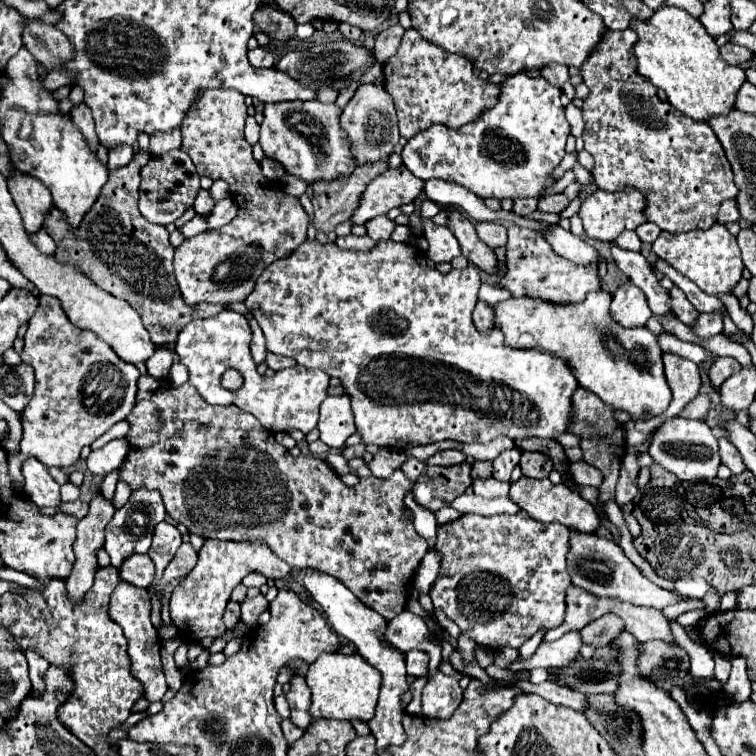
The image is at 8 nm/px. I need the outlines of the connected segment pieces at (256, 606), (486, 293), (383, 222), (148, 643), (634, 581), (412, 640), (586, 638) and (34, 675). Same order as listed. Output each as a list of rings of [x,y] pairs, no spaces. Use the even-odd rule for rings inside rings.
[[[258,594],[256,598],[246,598],[240,606],[242,606],[242,620],[254,626],[254,618],[258,618],[258,614],[268,608],[268,600],[264,594]]]
[[[482,284],[478,293],[478,299],[485,301],[491,306],[494,306],[498,302],[507,300],[511,297],[512,296],[508,290],[493,287],[488,284]]]
[[[376,216],[376,218],[368,220],[364,226],[366,226],[366,230],[368,230],[368,236],[378,242],[378,240],[388,240],[388,238],[390,238],[390,234],[394,232],[396,222],[392,222],[392,220],[386,218],[386,216]]]
[[[120,582],[110,598],[110,618],[122,626],[124,636],[128,640],[128,656],[130,656],[130,670],[132,676],[136,676],[144,686],[144,698],[148,702],[158,702],[166,690],[168,684],[162,674],[162,662],[160,662],[160,640],[156,634],[156,628],[150,622],[150,594],[144,588],[132,586],[128,582]]]
[[[572,534],[570,536],[570,552],[568,552],[568,574],[572,578],[572,584],[588,590],[590,594],[596,594],[600,598],[616,598],[622,602],[630,602],[634,606],[650,606],[650,608],[666,608],[668,604],[676,604],[680,600],[686,600],[678,596],[676,592],[664,590],[656,584],[652,584],[624,554],[624,550],[606,540],[598,538],[594,534]]]
[[[402,610],[394,620],[388,622],[386,638],[400,652],[408,652],[416,648],[416,650],[424,650],[426,654],[430,654],[428,676],[433,676],[440,670],[442,646],[430,638],[426,622],[420,616],[408,610]]]
[[[604,614],[594,622],[590,622],[588,626],[584,626],[580,630],[580,638],[588,646],[602,648],[602,646],[608,646],[622,628],[624,628],[624,622],[616,614]]]
[[[26,650],[26,658],[28,658],[28,666],[30,666],[30,680],[32,680],[32,696],[38,698],[40,694],[44,694],[44,674],[48,670],[48,662],[34,650]]]

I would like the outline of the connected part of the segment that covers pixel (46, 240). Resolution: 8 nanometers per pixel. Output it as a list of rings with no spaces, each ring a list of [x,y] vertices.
[[[42,226],[38,232],[30,234],[30,240],[32,240],[32,244],[38,246],[38,250],[44,252],[44,254],[54,254],[54,250],[56,250],[54,240],[52,240],[50,234],[44,230],[44,226]]]

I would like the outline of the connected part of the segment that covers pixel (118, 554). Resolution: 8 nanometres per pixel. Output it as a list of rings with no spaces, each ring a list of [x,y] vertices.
[[[144,488],[134,490],[130,500],[122,508],[116,510],[114,518],[106,526],[106,544],[104,544],[104,548],[112,558],[112,566],[120,566],[122,560],[128,558],[134,552],[146,554],[150,550],[152,530],[164,518],[166,518],[164,500],[160,498],[160,494],[156,494],[156,490],[144,490]]]

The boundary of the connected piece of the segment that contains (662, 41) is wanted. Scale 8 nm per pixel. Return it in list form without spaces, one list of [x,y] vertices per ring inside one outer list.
[[[662,6],[648,20],[632,18],[630,28],[638,34],[634,46],[638,72],[652,80],[656,88],[664,90],[676,110],[694,120],[708,120],[710,116],[728,114],[732,110],[736,92],[746,82],[746,72],[720,58],[714,38],[704,30],[698,18],[692,18],[680,8]]]

